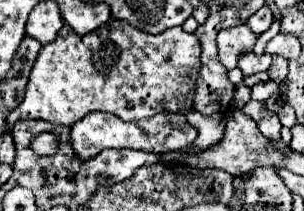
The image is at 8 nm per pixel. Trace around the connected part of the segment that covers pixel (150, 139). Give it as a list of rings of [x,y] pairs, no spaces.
[[[91,112],[83,120],[71,126],[71,146],[79,160],[95,158],[105,148],[133,148],[133,150],[163,154],[171,150],[183,150],[191,146],[195,138],[197,138],[197,130],[189,126],[187,118],[183,114],[173,114],[173,112],[161,112],[153,118],[145,118],[139,122],[123,122],[117,120],[117,116],[105,112]]]

